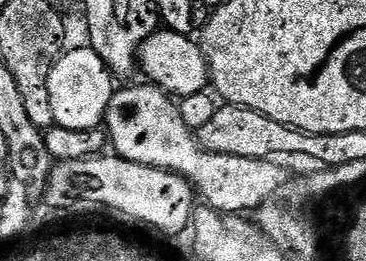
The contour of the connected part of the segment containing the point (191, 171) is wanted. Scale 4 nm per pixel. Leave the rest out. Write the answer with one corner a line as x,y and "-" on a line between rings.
139,81
133,87
113,90
106,116
106,135
110,147
121,159
173,171
192,184
199,198
214,211
255,212
264,206
286,182
279,162
271,159
212,155
201,151
194,132
182,121
177,100
155,83

